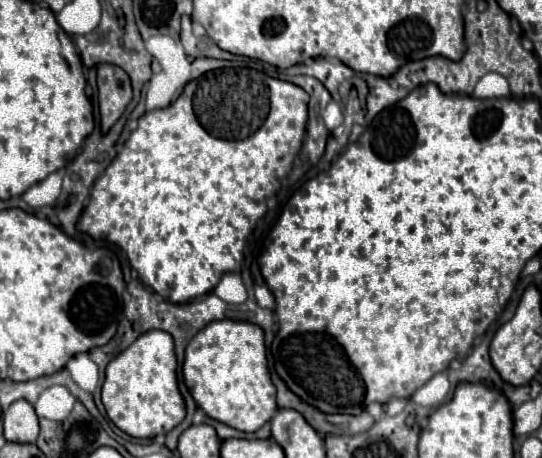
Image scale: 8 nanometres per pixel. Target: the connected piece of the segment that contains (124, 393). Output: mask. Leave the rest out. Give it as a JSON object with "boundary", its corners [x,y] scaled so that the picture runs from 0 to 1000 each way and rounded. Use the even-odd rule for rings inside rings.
{"boundary":[[[277,721],[255,734],[255,742],[221,769],[196,799],[196,825],[188,838],[188,882],[199,913],[236,952],[284,956],[310,948],[328,930],[339,908],[339,873],[325,838],[325,777],[317,734],[299,721]]]}

